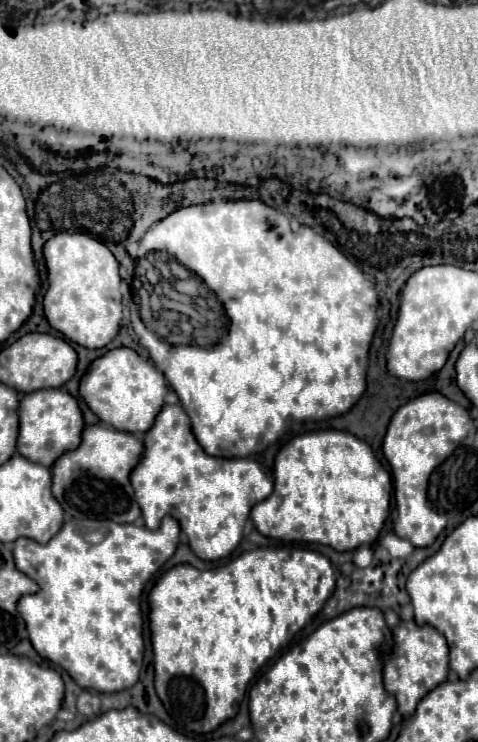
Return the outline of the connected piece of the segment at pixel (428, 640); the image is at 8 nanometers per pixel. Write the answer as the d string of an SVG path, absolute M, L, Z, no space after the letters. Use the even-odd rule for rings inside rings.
M402 621L402 625L394 631L394 651L384 655L384 685L386 691L396 697L398 713L404 719L412 717L416 711L416 701L420 701L420 697L424 697L432 685L440 685L440 681L448 679L448 661L448 643L434 627L418 627L414 621Z

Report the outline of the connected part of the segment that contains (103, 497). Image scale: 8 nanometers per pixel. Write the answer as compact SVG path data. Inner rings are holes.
M90 425L82 433L78 449L64 453L52 465L52 493L66 511L66 519L110 519L116 523L134 523L142 517L136 501L130 473L144 455L144 443L132 433L116 431L104 425Z

